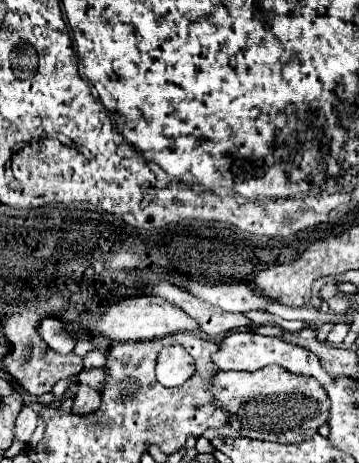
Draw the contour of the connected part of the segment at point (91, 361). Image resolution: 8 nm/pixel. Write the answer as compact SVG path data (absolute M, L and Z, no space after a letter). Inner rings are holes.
M97 349L83 357L84 370L100 368L101 365L105 365L105 355L101 351L97 351Z

